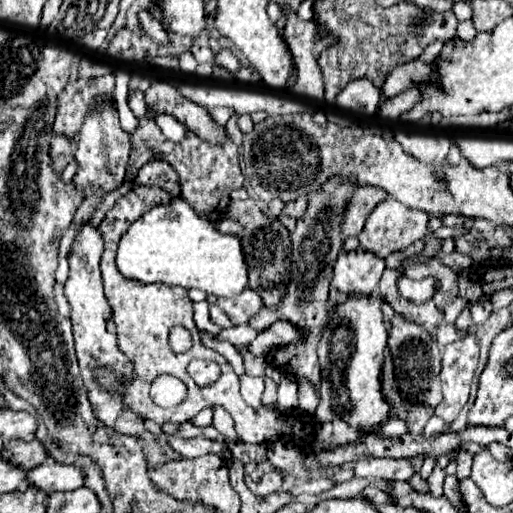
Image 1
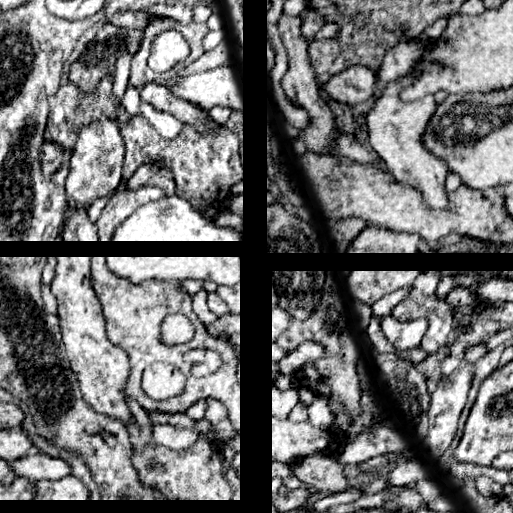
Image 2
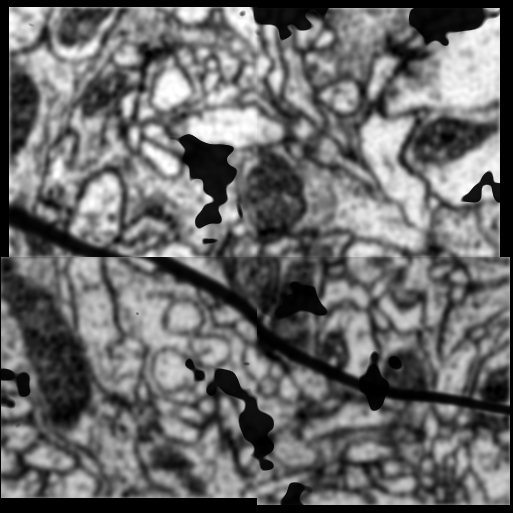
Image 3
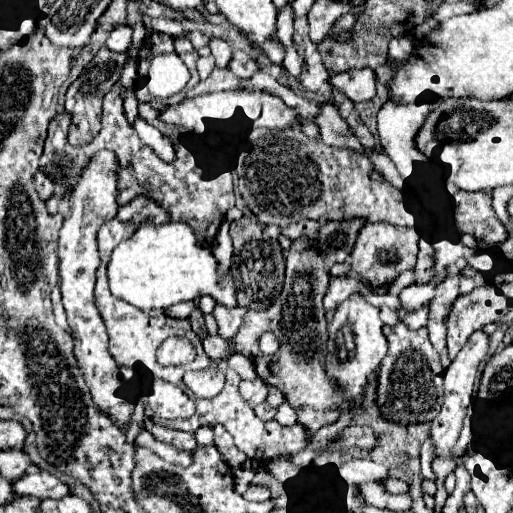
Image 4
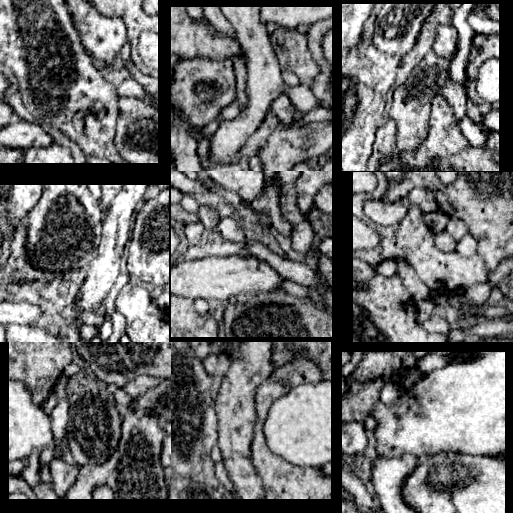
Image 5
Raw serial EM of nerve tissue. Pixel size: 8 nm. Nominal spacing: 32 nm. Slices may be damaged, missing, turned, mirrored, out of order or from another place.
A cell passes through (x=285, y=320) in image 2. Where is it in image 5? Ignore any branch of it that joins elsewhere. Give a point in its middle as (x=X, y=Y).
(x=62, y=474)

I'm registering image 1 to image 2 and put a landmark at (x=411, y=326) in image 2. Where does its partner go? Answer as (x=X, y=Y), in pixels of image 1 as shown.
(x=422, y=285)

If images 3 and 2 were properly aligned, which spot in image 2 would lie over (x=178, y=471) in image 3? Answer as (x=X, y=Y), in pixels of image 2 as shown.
(x=166, y=477)

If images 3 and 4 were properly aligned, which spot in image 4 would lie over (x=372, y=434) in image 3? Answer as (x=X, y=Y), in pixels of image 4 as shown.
(x=370, y=456)

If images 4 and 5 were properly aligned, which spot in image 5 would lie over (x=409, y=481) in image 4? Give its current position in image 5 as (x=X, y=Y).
(x=65, y=324)

